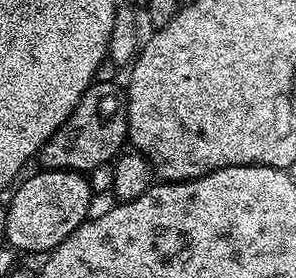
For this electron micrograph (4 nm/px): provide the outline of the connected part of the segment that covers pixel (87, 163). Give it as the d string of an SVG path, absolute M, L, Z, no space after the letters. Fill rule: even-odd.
M95 81L85 90L79 105L55 129L55 133L44 143L39 152L40 166L51 171L79 171L88 173L104 163L112 164L121 155L129 138L127 125L127 95L113 83Z

